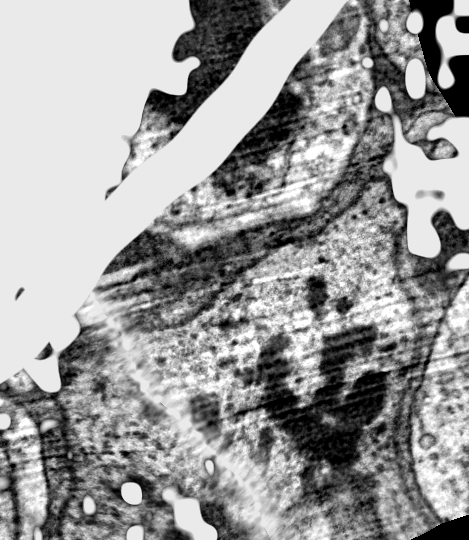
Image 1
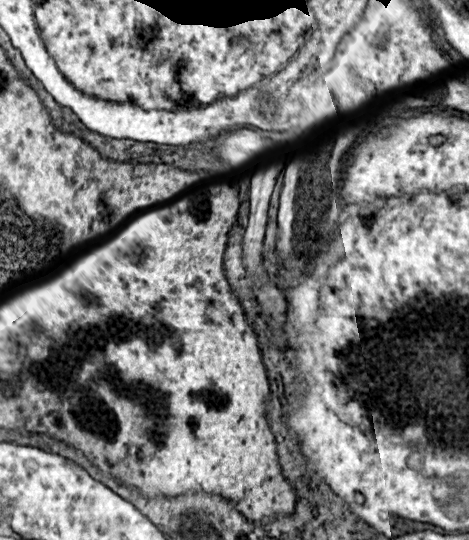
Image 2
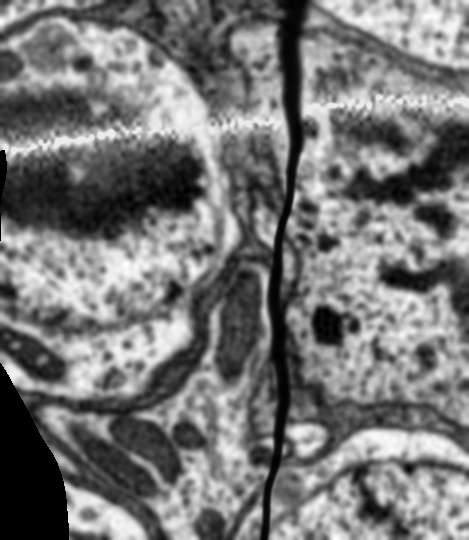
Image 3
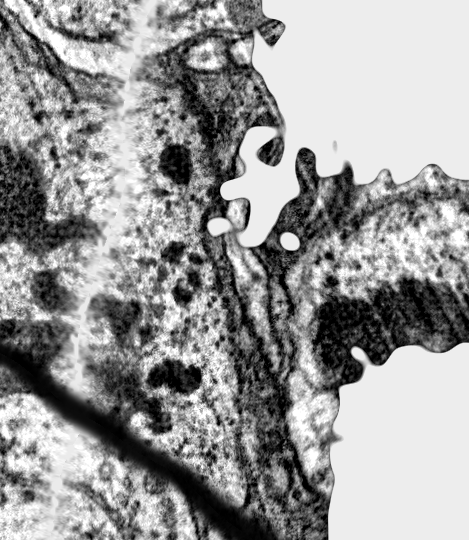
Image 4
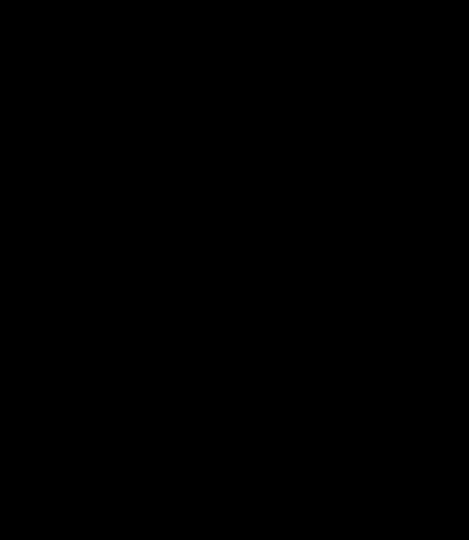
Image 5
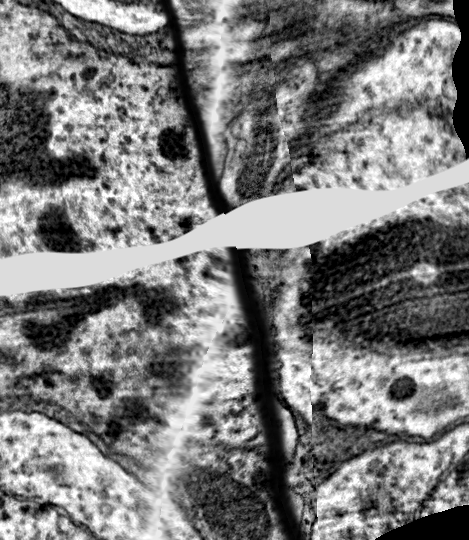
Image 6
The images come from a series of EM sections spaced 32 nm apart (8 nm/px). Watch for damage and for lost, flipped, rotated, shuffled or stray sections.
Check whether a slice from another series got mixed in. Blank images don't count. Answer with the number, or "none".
none

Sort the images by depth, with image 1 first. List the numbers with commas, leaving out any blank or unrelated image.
1, 2, 3, 4, 6

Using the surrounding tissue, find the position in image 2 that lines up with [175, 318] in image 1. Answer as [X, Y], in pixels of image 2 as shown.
[229, 260]

